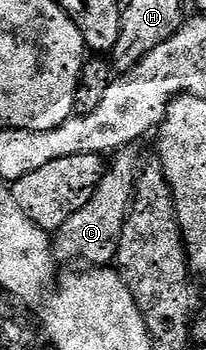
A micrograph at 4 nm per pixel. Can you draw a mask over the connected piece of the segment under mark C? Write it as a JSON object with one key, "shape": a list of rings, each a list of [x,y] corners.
{"shape":[[[126,147],[112,154],[91,199],[57,230],[55,249],[60,256],[62,253],[65,257],[78,257],[79,260],[86,261],[84,264],[89,267],[105,267],[116,258],[117,244],[133,202],[134,185],[139,172],[135,150],[136,148]]]}

